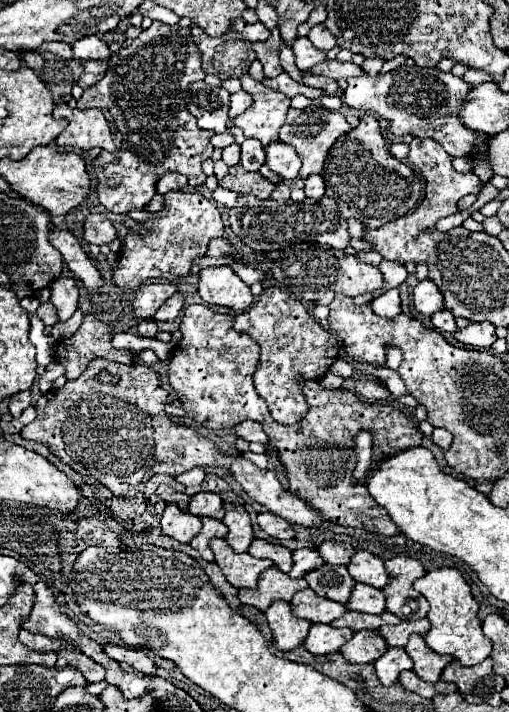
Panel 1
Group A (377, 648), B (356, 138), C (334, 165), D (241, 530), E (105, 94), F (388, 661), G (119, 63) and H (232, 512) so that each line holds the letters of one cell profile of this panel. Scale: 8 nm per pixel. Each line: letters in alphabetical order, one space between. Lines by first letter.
A
B C
D H
E G
F

